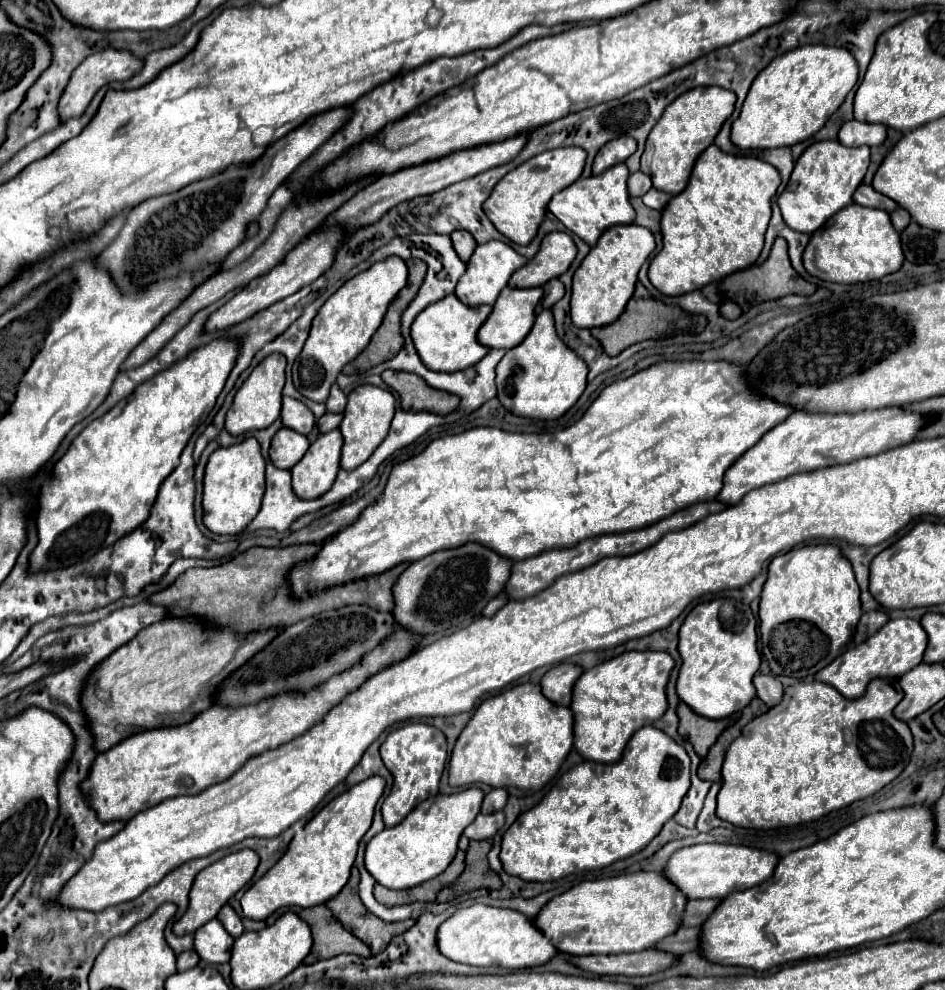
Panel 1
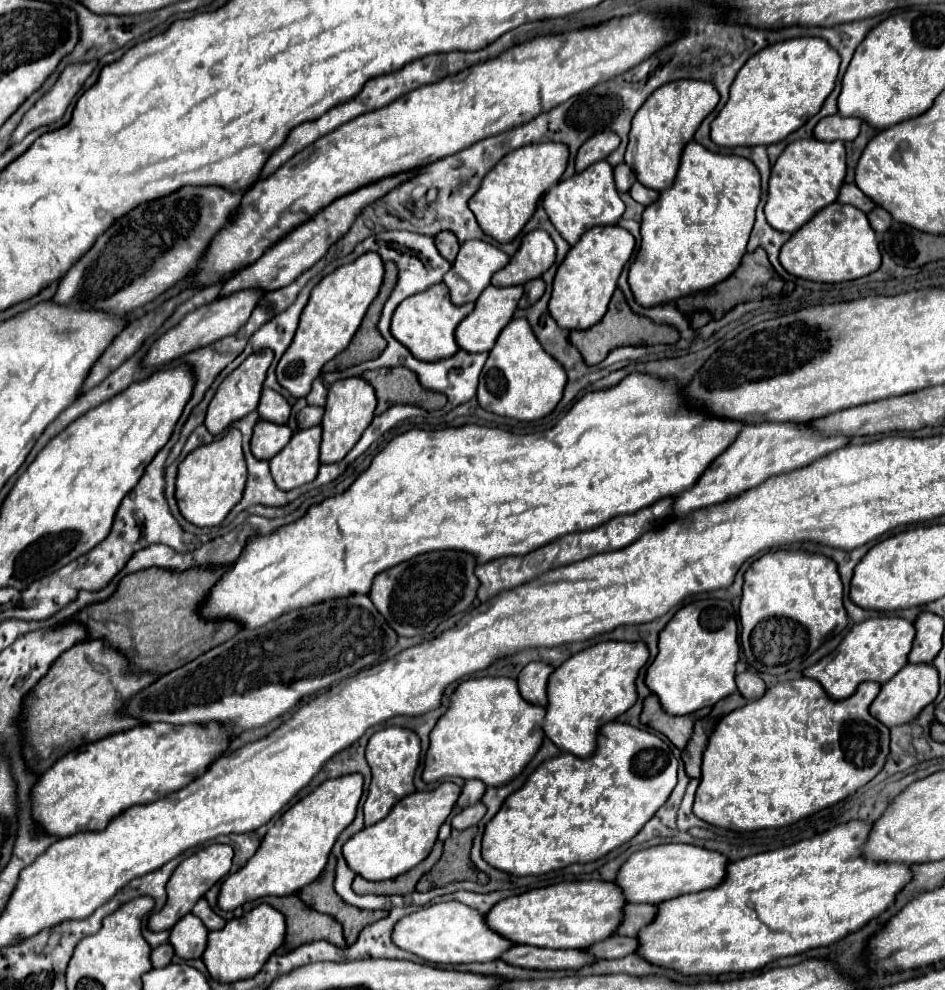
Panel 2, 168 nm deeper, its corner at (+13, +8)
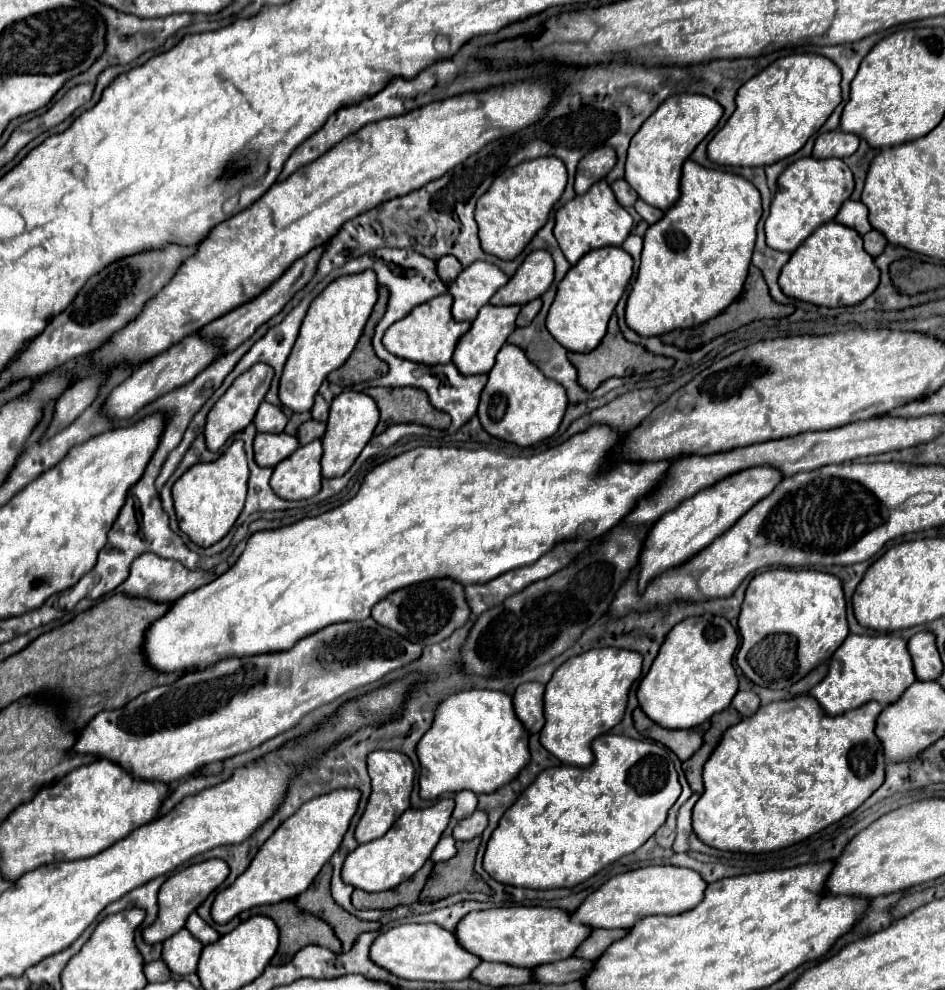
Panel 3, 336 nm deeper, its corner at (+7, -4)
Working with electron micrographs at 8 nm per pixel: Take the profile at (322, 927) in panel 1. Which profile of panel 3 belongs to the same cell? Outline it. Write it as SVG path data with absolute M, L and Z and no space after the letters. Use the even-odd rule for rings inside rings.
M284 901L284 903L278 903L278 905L264 905L264 907L256 907L256 909L250 909L250 911L244 911L240 915L240 919L248 919L250 915L266 915L270 919L274 919L274 923L280 927L280 947L278 947L278 953L272 957L272 965L284 965L288 963L288 959L294 957L294 953L298 953L302 947L306 945L322 945L322 947L328 947L330 951L334 953L342 953L342 943L340 939L336 937L332 925L324 923L322 919L310 915L310 913L304 913L300 911L294 901Z

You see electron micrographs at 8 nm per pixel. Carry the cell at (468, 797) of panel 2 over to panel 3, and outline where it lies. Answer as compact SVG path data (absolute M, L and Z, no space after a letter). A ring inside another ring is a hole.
M460 791L456 795L456 809L452 815L456 819L466 819L476 811L476 807L478 807L478 795L472 791Z

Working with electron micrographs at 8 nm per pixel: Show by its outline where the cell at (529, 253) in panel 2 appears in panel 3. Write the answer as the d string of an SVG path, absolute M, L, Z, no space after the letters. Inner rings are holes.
M532 251L514 277L496 291L492 305L524 305L540 297L554 281L554 259L548 251Z

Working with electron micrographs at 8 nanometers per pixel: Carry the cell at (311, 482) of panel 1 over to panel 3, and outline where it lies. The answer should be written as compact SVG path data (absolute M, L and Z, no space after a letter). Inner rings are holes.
M320 439L298 447L288 459L274 467L274 475L270 479L274 493L288 501L308 499L316 495L322 483L320 459L322 459Z

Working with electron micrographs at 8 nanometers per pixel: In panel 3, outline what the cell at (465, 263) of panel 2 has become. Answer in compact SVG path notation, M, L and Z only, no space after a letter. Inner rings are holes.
M476 261L462 269L448 293L454 297L452 315L456 321L474 321L490 297L508 283L506 273L488 261Z

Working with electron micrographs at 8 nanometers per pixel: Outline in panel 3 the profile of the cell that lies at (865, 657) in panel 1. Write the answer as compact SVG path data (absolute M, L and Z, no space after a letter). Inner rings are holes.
M890 633L850 635L832 655L828 675L810 691L810 695L818 699L818 703L824 711L828 711L828 715L840 715L844 711L864 705L866 701L890 705L914 681L916 677L912 657L908 653L908 643L902 637Z

